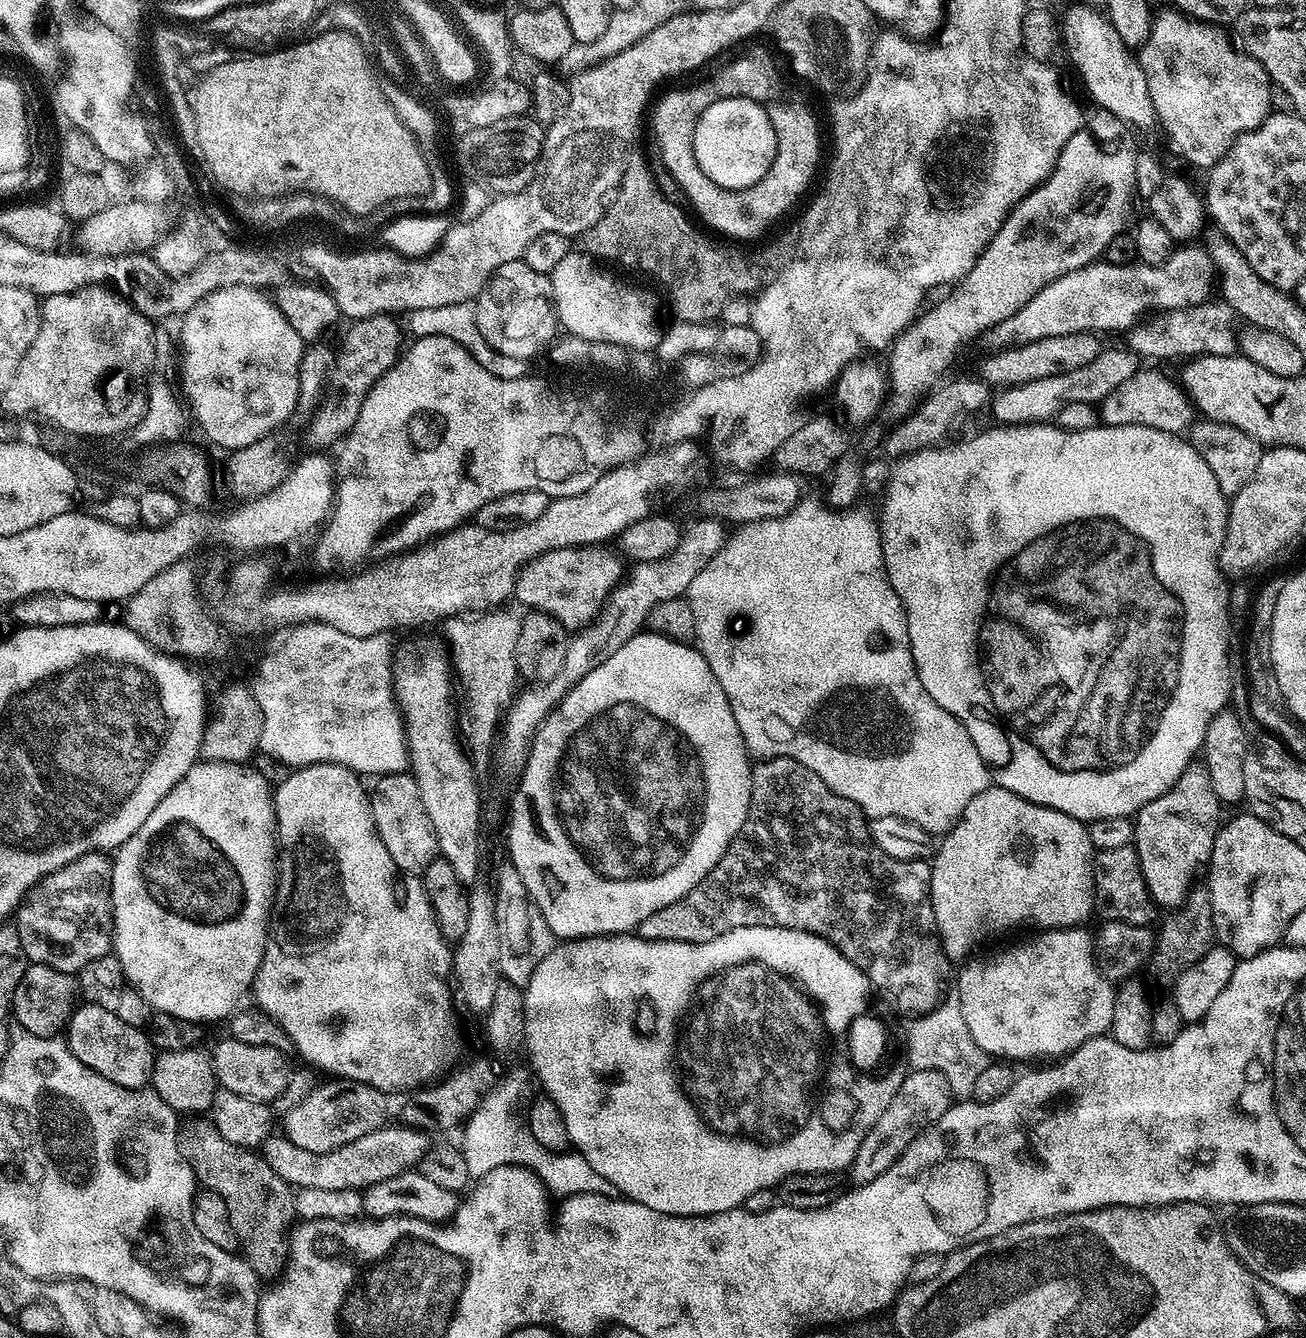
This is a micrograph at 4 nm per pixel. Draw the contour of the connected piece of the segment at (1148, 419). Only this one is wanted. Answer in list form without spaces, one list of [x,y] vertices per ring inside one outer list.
[[[1137,370],[1133,376],[1126,378],[1122,386],[1114,386],[1110,394],[1098,405],[1098,420],[1101,425],[1114,426],[1146,426],[1163,432],[1184,434],[1194,423],[1192,401],[1183,389],[1163,376],[1160,372],[1144,372]]]

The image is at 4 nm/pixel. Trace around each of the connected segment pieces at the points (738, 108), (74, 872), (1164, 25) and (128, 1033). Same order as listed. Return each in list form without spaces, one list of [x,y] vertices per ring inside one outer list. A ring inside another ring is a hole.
[[[746,97],[726,98],[707,106],[698,118],[693,140],[698,166],[702,166],[706,178],[718,182],[723,188],[754,186],[774,162],[776,140],[768,109],[763,103]]]
[[[89,854],[39,880],[16,909],[14,927],[20,936],[25,957],[31,963],[45,964],[54,970],[78,974],[86,962],[109,955],[113,951],[112,860],[104,854]]]
[[[1167,11],[1155,17],[1151,38],[1139,49],[1138,59],[1146,74],[1146,86],[1150,90],[1150,102],[1154,102],[1159,127],[1164,127],[1173,150],[1194,167],[1207,170],[1232,149],[1237,138],[1257,128],[1273,111],[1270,102],[1273,85],[1263,66],[1241,52],[1223,27],[1193,20],[1182,12]]]
[[[81,1003],[68,1019],[66,1039],[68,1049],[78,1062],[82,1062],[82,1066],[98,1070],[102,1078],[110,1078],[110,1082],[118,1082],[118,1086],[142,1088],[152,1079],[154,1049],[149,1033],[122,1022],[116,1012],[97,1004]]]

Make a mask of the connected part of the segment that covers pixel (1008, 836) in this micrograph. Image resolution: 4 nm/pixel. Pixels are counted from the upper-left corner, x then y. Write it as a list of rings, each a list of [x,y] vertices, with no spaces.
[[[989,786],[962,810],[960,821],[943,833],[941,840],[944,841],[940,849],[935,849],[930,860],[930,894],[940,941],[953,962],[963,961],[975,944],[1007,928],[1019,924],[1037,924],[1035,927],[1040,930],[1074,928],[1093,915],[1096,907],[1092,877],[1094,849],[1085,821],[1075,820],[1062,810],[1030,802],[1005,788]]]

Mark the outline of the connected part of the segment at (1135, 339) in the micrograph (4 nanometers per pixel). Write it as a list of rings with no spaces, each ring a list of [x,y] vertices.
[[[1210,298],[1205,304],[1160,314],[1138,324],[1127,333],[1127,347],[1137,357],[1149,356],[1152,360],[1187,362],[1198,356],[1234,356],[1240,346],[1241,324],[1233,306],[1224,299]]]

